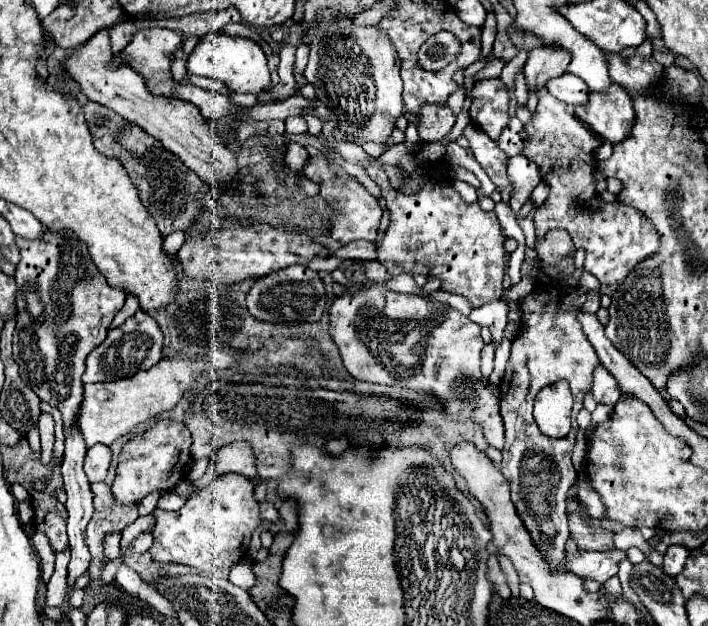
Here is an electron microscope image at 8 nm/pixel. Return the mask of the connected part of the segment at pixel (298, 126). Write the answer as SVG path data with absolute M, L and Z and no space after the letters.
M290 117L290 119L286 119L286 133L288 135L306 135L308 127L306 127L304 117Z

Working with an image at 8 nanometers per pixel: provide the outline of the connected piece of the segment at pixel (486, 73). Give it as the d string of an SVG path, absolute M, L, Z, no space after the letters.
M490 61L490 63L486 63L486 67L484 67L482 71L478 71L474 77L490 77L490 79L500 77L502 67L504 67L504 61Z

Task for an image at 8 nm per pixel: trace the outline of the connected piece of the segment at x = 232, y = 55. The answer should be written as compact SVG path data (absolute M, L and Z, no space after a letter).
M222 31L208 33L190 53L186 61L188 75L204 75L216 81L222 81L230 87L230 99L242 103L242 107L252 107L256 103L256 93L264 91L270 85L270 73L266 67L266 55L258 43L246 37L232 37Z

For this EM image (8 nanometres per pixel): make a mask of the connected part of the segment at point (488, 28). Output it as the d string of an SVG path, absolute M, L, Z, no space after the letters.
M488 12L486 21L482 27L482 50L480 60L486 60L490 54L497 34L496 18L494 12Z

